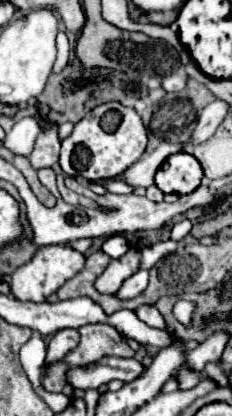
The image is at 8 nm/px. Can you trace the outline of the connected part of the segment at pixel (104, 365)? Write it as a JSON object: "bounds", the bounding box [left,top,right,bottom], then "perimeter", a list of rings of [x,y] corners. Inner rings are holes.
{"bounds":[66,356,144,390],"perimeter":[[[106,356],[94,364],[82,366],[82,368],[70,368],[66,372],[66,382],[72,388],[88,390],[88,388],[98,388],[102,384],[108,384],[112,380],[122,380],[122,382],[132,382],[144,372],[144,364],[138,362],[136,358],[116,358],[116,356]]]}

